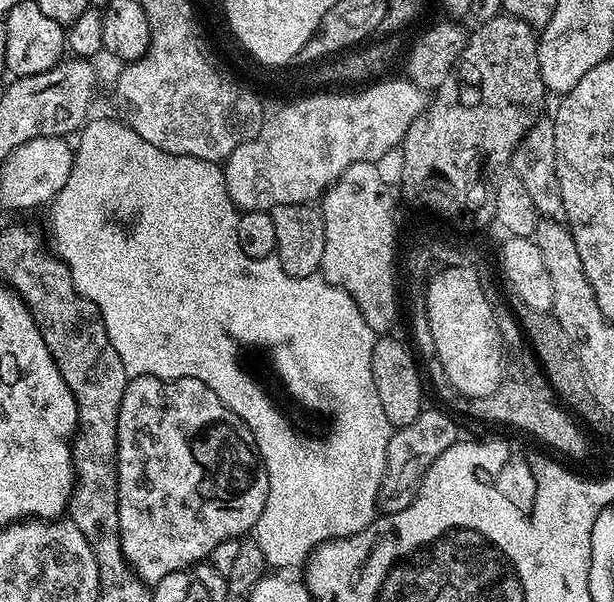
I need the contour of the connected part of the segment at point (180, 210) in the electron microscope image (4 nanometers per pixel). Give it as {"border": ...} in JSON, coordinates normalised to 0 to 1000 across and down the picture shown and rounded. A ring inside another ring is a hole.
{"border":[[[155,196],[142,198],[125,221],[124,251],[121,252],[121,274],[116,279],[116,292],[104,306],[104,312],[98,316],[94,324],[80,341],[81,349],[81,399],[78,392],[78,405],[94,430],[107,437],[107,447],[117,455],[117,465],[124,475],[124,482],[140,498],[148,498],[153,510],[163,515],[163,522],[169,528],[169,542],[176,548],[176,561],[182,568],[182,575],[189,581],[189,588],[195,588],[195,601],[202,601],[202,615],[207,626],[217,628],[221,625],[252,625],[262,631],[292,631],[293,628],[319,628],[326,635],[332,635],[337,641],[345,641],[345,648],[352,648],[352,661],[358,661],[365,668],[365,674],[371,674],[371,681],[383,684],[388,679],[388,608],[397,601],[397,615],[414,615],[427,631],[430,631],[430,618],[433,618],[433,635],[436,641],[446,641],[446,666],[450,666],[450,683],[446,684],[446,734],[479,734],[479,741],[485,748],[495,748],[505,754],[505,761],[515,761],[515,794],[511,794],[511,771],[427,771],[430,781],[436,787],[436,827],[430,834],[430,847],[423,854],[423,860],[414,869],[410,879],[410,892],[420,902],[420,910],[427,915],[427,924],[441,937],[441,945],[446,947],[472,947],[466,944],[490,945],[498,932],[505,927],[505,919],[511,912],[521,909],[528,900],[536,897],[552,897],[562,890],[580,887],[585,877],[596,877],[617,855],[616,842],[616,816],[622,811],[622,796],[629,786],[629,756],[632,754],[632,734],[635,733],[635,719],[638,716],[632,694],[625,688],[625,674],[619,671],[619,661],[612,651],[612,635],[606,628],[606,575],[612,563],[612,553],[603,547],[599,535],[593,535],[593,522],[586,522],[586,515],[580,508],[580,502],[570,490],[559,482],[549,478],[533,468],[521,455],[510,458],[477,458],[469,455],[469,449],[463,449],[463,442],[456,442],[451,424],[438,425],[436,429],[404,429],[404,422],[397,422],[397,415],[391,409],[391,395],[388,394],[386,364],[391,357],[389,347],[381,344],[381,331],[371,322],[371,309],[368,307],[368,294],[363,281],[357,274],[349,272],[344,266],[327,266],[326,262],[313,262],[311,259],[288,259],[287,256],[274,256],[267,249],[261,249],[254,243],[248,243],[241,236],[235,236],[235,229],[228,229],[217,216],[204,204],[191,206],[186,199],[153,199]],[[381,478],[388,478],[388,532],[381,532]],[[459,565],[515,565],[515,578],[537,578],[537,638],[531,638],[531,645],[518,645],[518,664],[524,664],[524,671],[518,671],[518,679],[511,684],[511,671],[498,671],[498,664],[492,664],[492,658],[485,658],[485,651],[479,651],[479,645],[472,645],[472,631],[466,631],[466,618],[459,618]],[[375,568],[423,568],[423,578],[394,578],[394,585],[388,588],[388,608],[384,608],[384,578],[362,578],[362,571],[375,571]],[[466,684],[485,684],[479,691],[479,698],[472,691],[466,691]]]}

